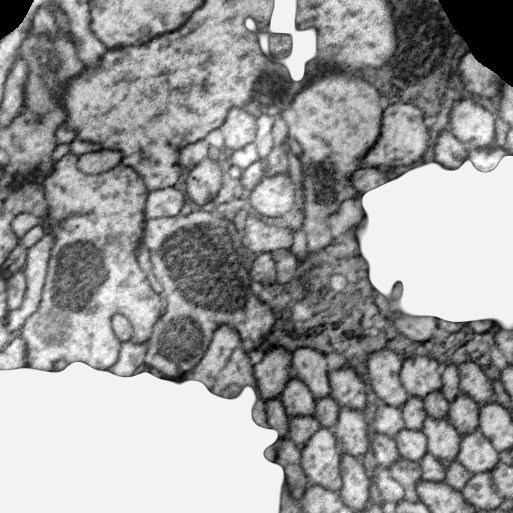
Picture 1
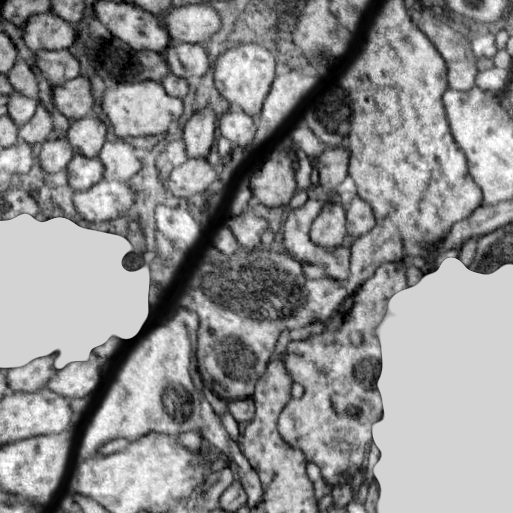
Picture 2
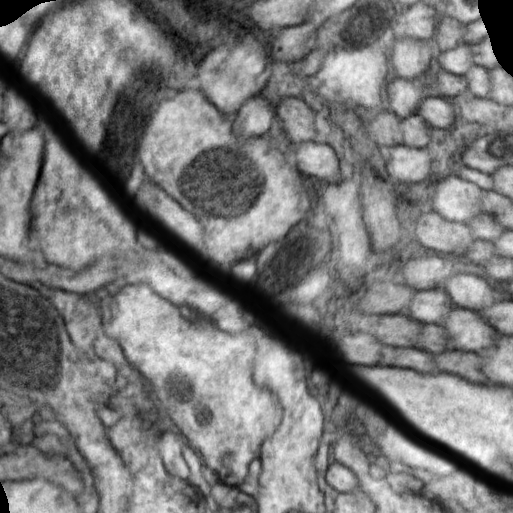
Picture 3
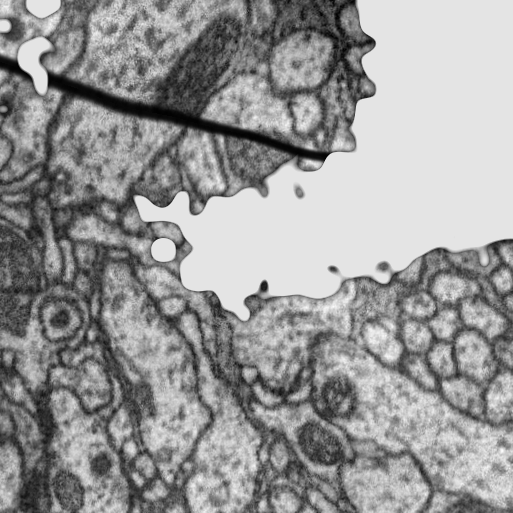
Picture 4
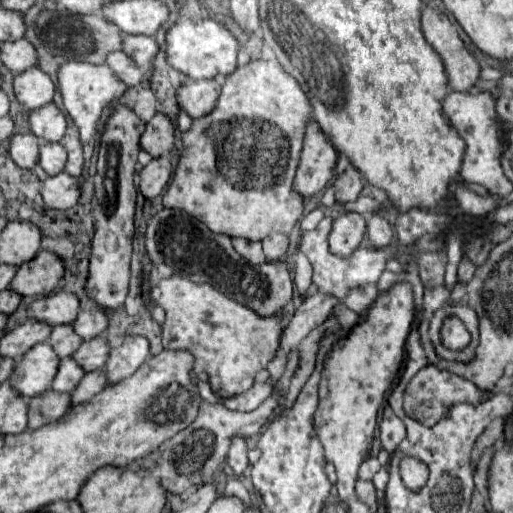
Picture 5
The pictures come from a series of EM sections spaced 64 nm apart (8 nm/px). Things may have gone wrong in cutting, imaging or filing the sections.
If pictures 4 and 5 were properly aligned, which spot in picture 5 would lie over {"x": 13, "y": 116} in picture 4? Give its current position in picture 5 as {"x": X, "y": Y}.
{"x": 504, "y": 134}

